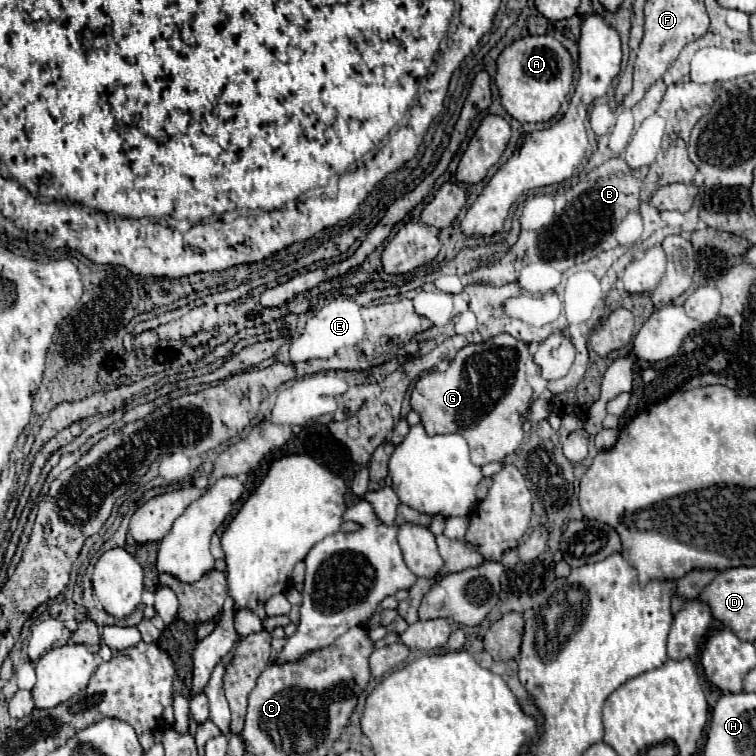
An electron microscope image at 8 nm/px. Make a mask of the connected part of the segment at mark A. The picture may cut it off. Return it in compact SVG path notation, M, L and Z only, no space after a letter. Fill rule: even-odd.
M528 36L504 48L498 56L496 86L502 106L518 122L548 122L554 118L568 96L574 78L570 52L552 36Z

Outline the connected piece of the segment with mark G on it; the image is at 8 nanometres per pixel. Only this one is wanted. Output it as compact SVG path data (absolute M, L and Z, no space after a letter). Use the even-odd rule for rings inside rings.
M498 334L482 344L464 346L456 358L450 362L448 370L428 372L420 376L414 384L410 406L414 412L420 414L420 422L426 428L428 436L436 434L460 434L470 446L470 456L476 466L484 466L488 462L496 462L506 458L518 450L524 438L524 418L522 414L528 410L532 402L532 386L530 376L540 374L540 368L534 364L528 346L524 342L514 340L510 334Z

